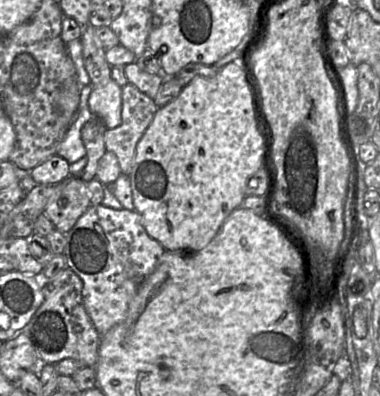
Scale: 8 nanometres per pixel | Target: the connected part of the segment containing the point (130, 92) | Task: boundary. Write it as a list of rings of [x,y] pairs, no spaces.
[[[128,82],[122,88],[121,124],[113,129],[107,128],[104,134],[106,151],[117,156],[122,174],[130,174],[137,143],[157,110],[154,100],[133,84]]]

